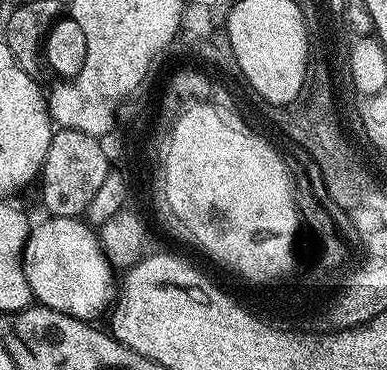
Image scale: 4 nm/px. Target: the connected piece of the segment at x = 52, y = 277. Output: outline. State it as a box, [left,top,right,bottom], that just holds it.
[22,217,115,321]

